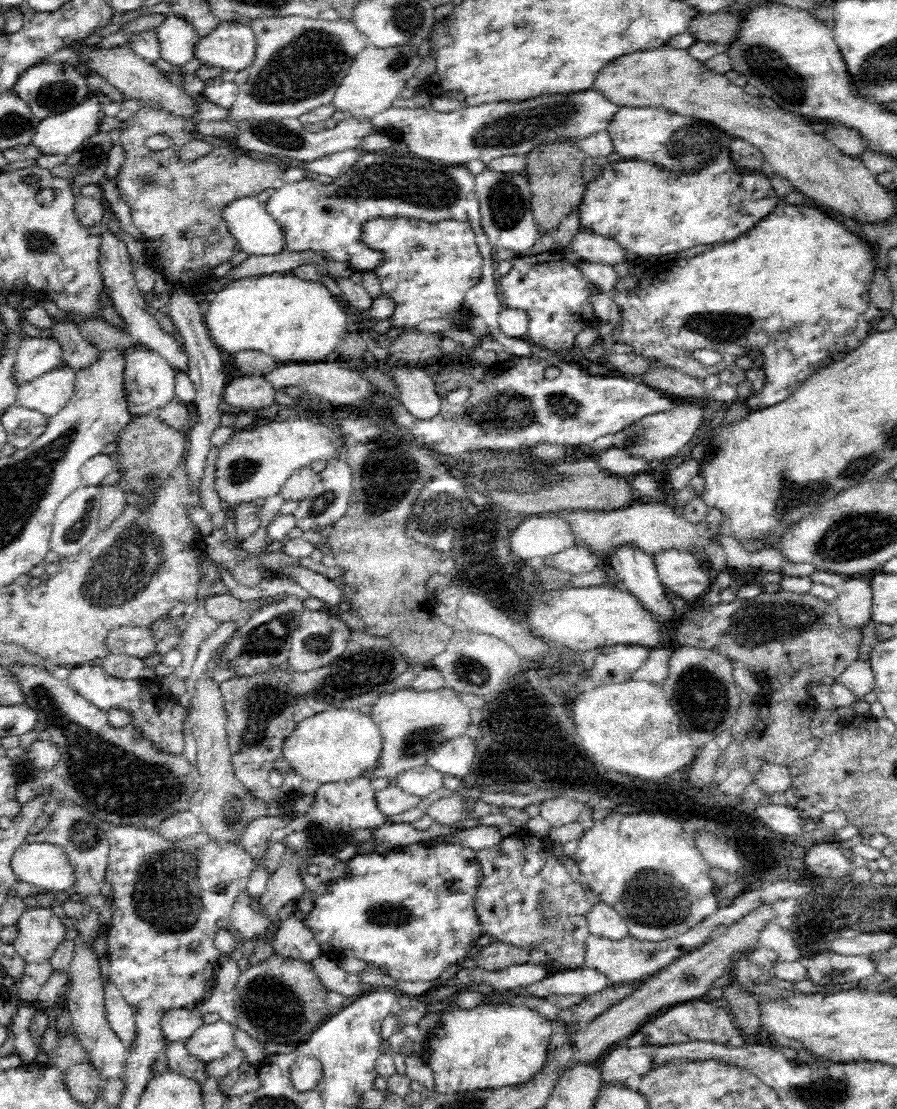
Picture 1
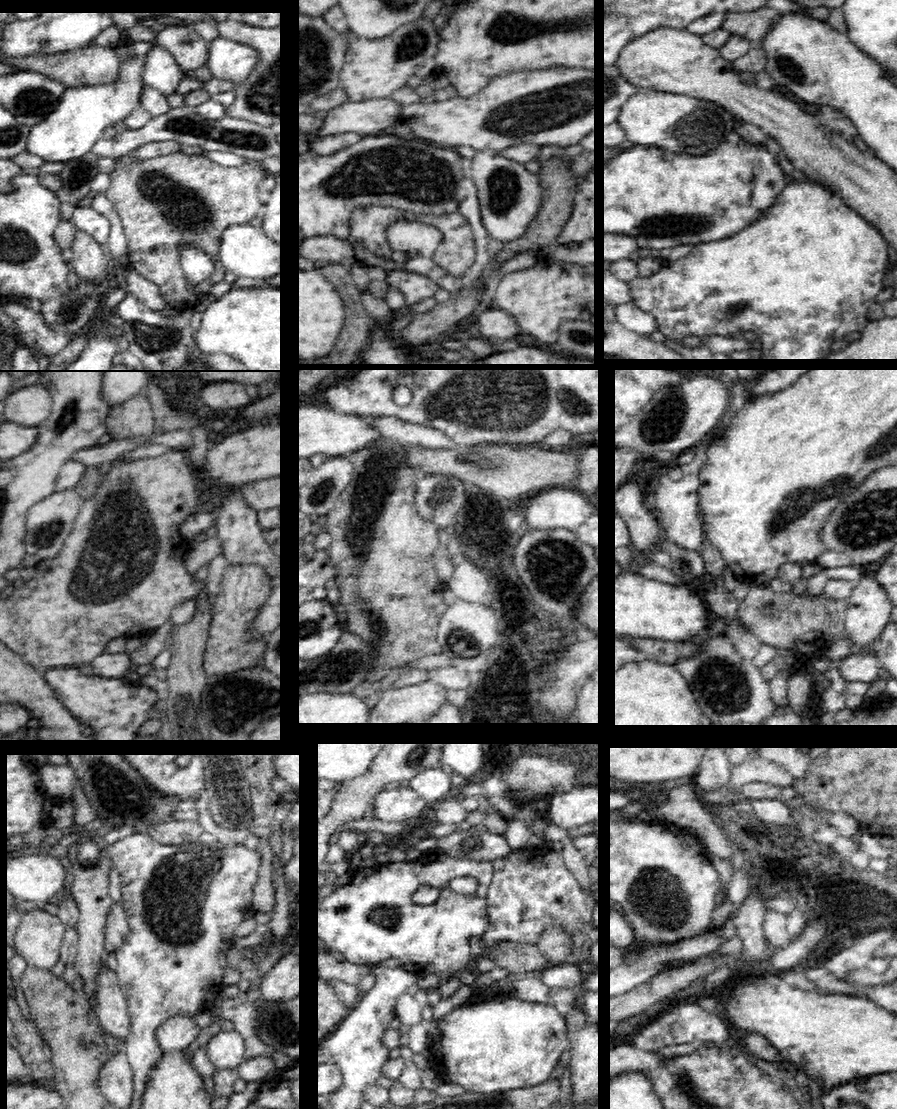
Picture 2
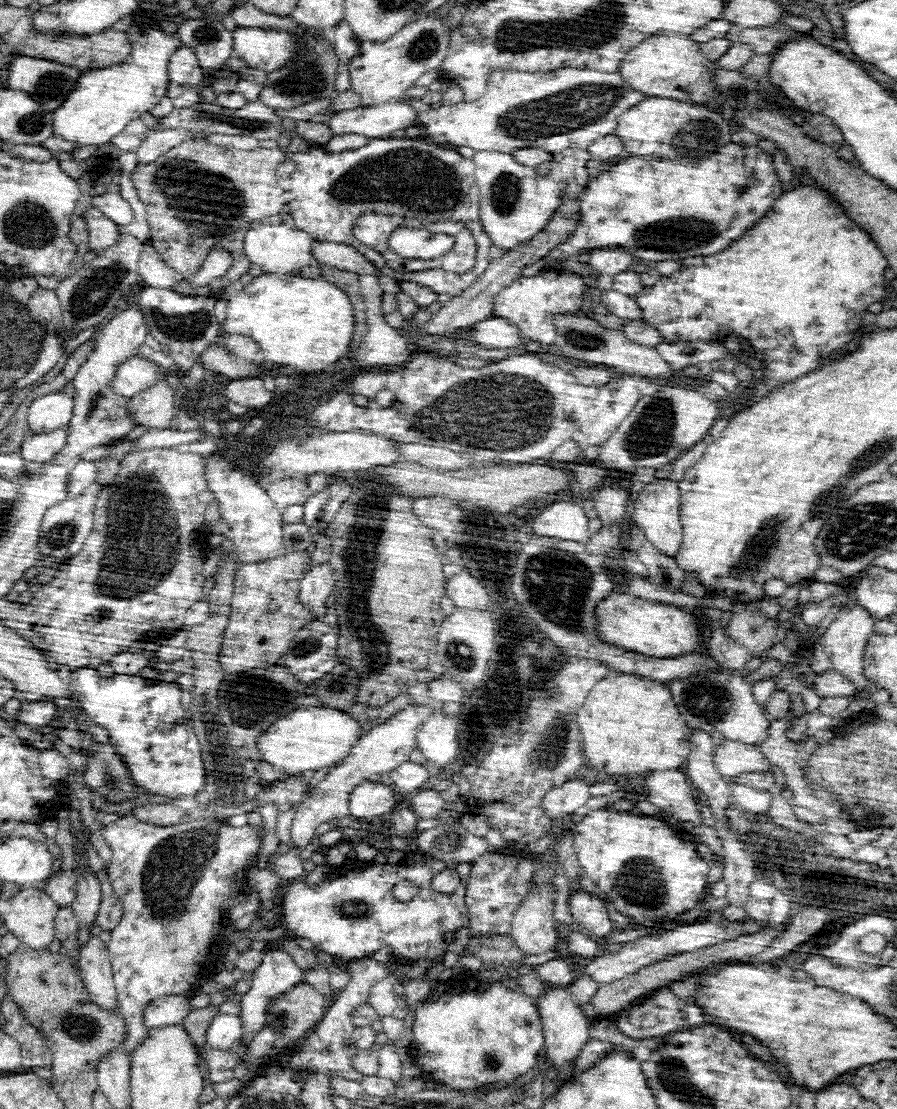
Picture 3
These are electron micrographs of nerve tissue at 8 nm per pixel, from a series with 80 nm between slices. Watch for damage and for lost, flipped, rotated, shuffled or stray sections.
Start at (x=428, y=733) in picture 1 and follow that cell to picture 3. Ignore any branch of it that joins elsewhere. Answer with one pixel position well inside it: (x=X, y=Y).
(x=386, y=747)

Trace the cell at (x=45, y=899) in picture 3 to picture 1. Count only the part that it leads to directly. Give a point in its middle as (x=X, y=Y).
(x=39, y=932)

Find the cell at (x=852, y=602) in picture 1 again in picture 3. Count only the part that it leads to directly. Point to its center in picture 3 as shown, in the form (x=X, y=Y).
(x=845, y=641)

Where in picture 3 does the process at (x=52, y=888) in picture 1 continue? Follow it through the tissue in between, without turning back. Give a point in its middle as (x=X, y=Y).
(x=24, y=862)

